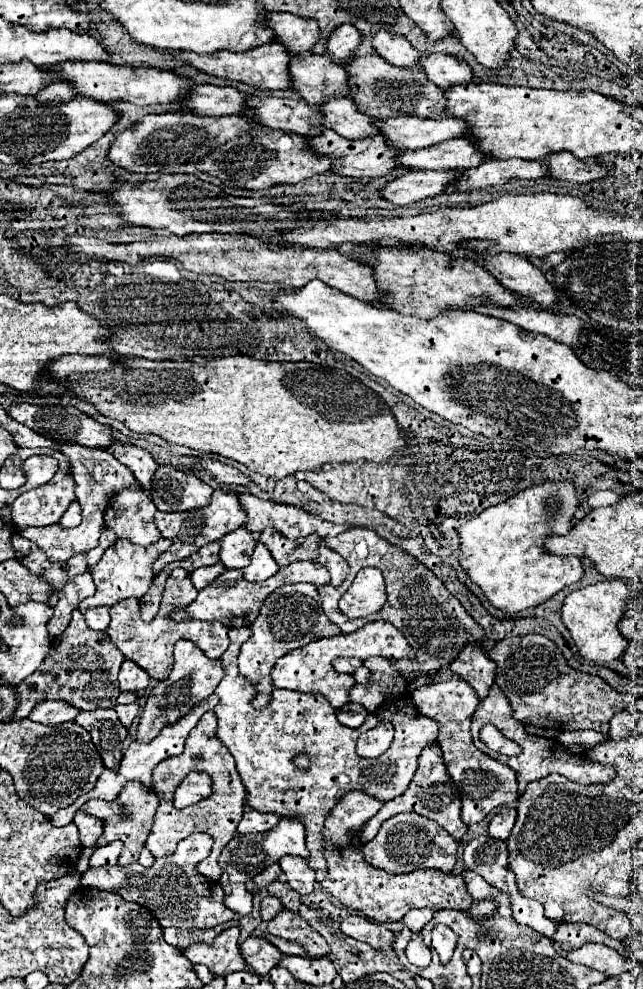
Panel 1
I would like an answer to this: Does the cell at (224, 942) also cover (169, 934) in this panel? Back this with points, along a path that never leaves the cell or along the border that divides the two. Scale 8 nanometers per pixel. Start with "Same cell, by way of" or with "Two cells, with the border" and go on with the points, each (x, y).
Two cells, with the border (181, 950), (192, 945), (194, 942), (207, 942), (210, 944), (222, 930), (229, 929), (229, 927), (237, 924)

